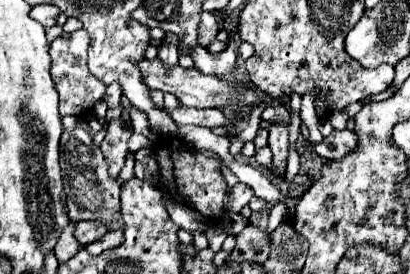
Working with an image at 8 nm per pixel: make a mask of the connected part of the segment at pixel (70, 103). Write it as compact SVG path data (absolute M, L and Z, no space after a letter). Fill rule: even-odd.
M78 30L72 34L62 34L50 44L50 56L52 56L52 80L60 96L60 116L80 116L86 114L106 92L106 84L98 82L86 66L86 52L88 52L88 34L86 30Z

